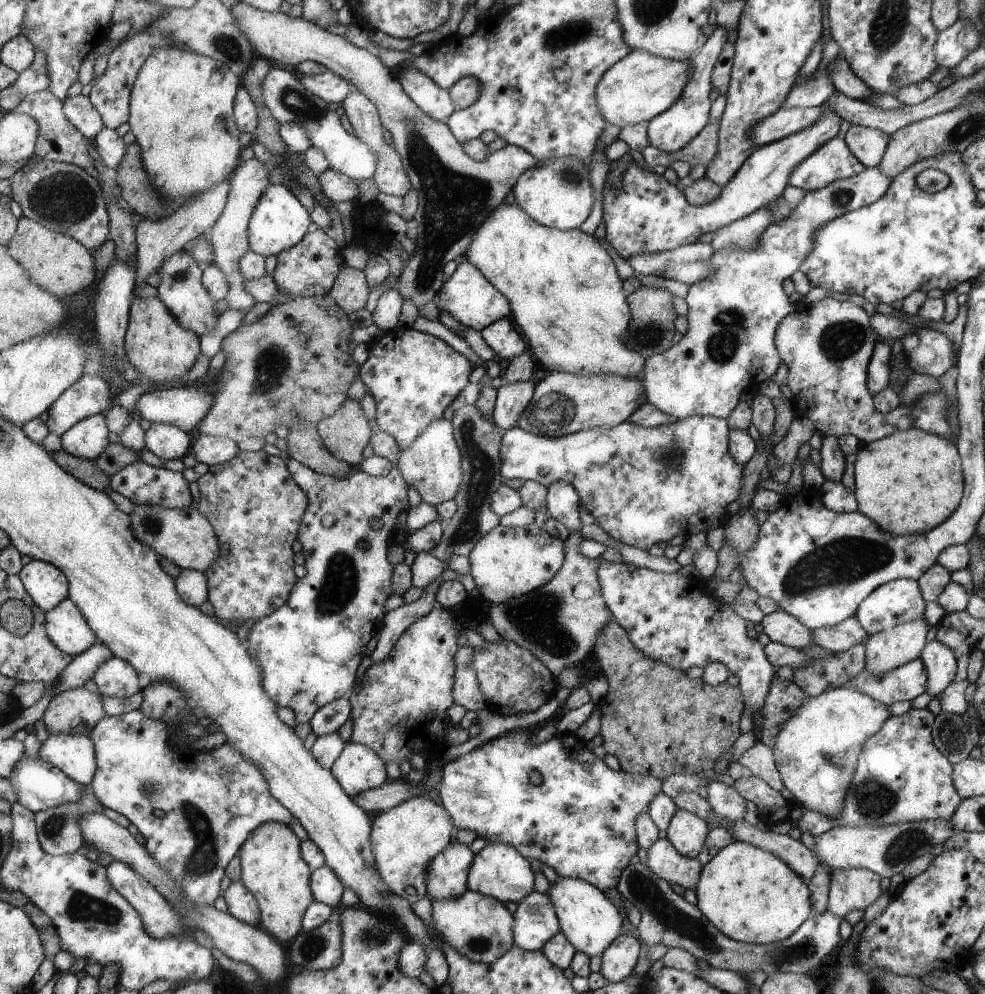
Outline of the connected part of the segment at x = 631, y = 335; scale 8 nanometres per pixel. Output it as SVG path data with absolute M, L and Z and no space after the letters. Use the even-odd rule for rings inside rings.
M639 285L633 292L627 295L632 317L630 318L629 330L624 340L626 346L637 351L644 359L655 353L667 350L673 343L671 337L675 334L674 320L676 317L673 308L673 295L665 290Z

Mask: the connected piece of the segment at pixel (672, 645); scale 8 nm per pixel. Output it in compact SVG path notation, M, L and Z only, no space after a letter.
M600 556L598 562L597 581L602 591L602 598L610 610L615 622L629 634L629 639L635 648L653 660L665 663L674 669L685 671L691 666L701 666L710 662L722 662L730 674L737 676L738 687L741 690L744 707L751 713L752 730L756 736L762 730L762 710L766 694L775 676L775 668L767 660L764 645L759 640L751 640L747 636L747 626L743 618L734 608L720 598L709 596L707 590L708 578L695 575L682 575L679 571L664 573L642 567L635 567L631 563L609 563Z

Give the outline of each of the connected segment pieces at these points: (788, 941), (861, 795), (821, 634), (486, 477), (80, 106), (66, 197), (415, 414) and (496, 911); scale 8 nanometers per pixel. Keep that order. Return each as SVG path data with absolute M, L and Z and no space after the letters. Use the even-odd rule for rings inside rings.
M631 863L626 866L615 889L639 912L640 922L636 928L641 940L639 942L648 947L665 945L667 948L685 949L696 960L703 960L716 969L749 974L761 970L766 976L772 972L805 975L811 973L814 967L828 961L843 943L837 931L841 919L830 910L811 915L789 937L781 941L760 945L731 940L708 920L703 924L701 911L673 893L669 884L665 884L662 878L651 872L645 863Z
M926 708L890 715L882 728L863 743L842 813L836 819L829 819L826 815L797 809L791 818L792 826L818 836L835 826L869 824L878 827L907 821L951 818L962 798L954 787L953 764L933 743L933 722L934 715Z
M855 615L847 617L845 621L838 622L837 625L810 630L810 633L814 644L831 653L842 653L850 646L867 642L867 638L869 638Z
M477 404L465 405L457 409L452 423L456 441L462 452L464 472L462 485L455 498L457 510L447 521L442 541L435 545L430 552L447 564L457 555L469 556L477 543L496 526L499 526L501 517L492 509L493 495L498 488L509 483L501 473L504 430L500 430Z
M79 93L75 96L68 96L63 101L64 111L69 120L90 141L106 127L101 113L92 103L90 95L85 96L85 94Z
M33 156L11 179L10 197L21 206L23 216L55 233L75 238L92 252L107 242L111 232L110 210L100 180L88 170L73 163Z
M399 327L386 332L370 346L369 357L360 366L358 380L365 385L367 394L375 399L376 422L379 428L396 438L401 450L405 450L412 446L429 425L443 419L445 410L467 388L473 369L474 365L463 354L459 354L441 338L414 330L412 327Z
M468 890L461 898L434 901L433 918L437 932L453 949L476 963L494 963L514 946L514 914L504 902Z

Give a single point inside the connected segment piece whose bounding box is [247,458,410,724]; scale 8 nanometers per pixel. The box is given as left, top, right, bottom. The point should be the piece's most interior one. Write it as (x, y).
(310, 649)

